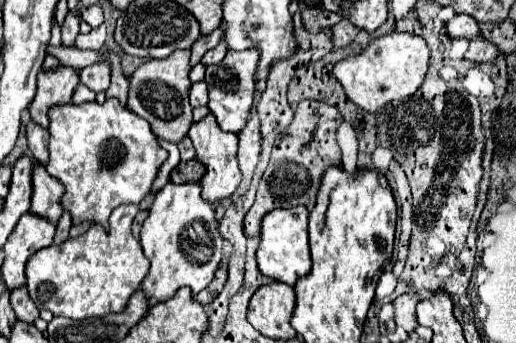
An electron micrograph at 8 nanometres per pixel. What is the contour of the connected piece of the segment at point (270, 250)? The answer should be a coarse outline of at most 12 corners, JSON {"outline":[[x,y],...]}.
{"outline":[[307,207],[261,219],[257,265],[287,285],[311,271]]}

